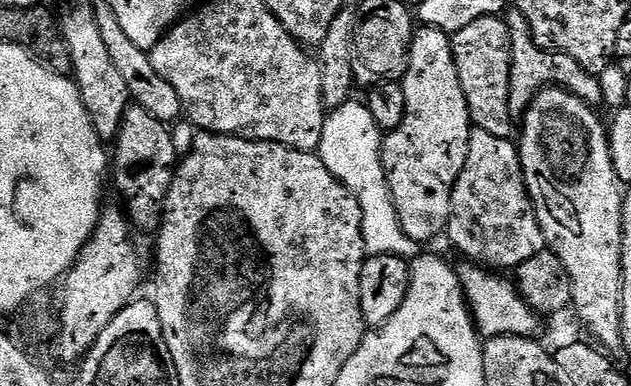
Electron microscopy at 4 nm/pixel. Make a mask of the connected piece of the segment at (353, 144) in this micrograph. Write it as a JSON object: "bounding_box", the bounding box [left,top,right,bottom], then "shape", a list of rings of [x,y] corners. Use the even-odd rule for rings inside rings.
{"bounding_box":[319,100,420,259],"shape":[[[358,100],[341,104],[323,119],[319,159],[333,172],[333,176],[357,200],[363,213],[363,239],[368,255],[388,254],[412,259],[420,253],[420,243],[409,240],[397,220],[395,205],[387,187],[383,171],[383,139],[379,125],[373,120],[369,108]]]}

